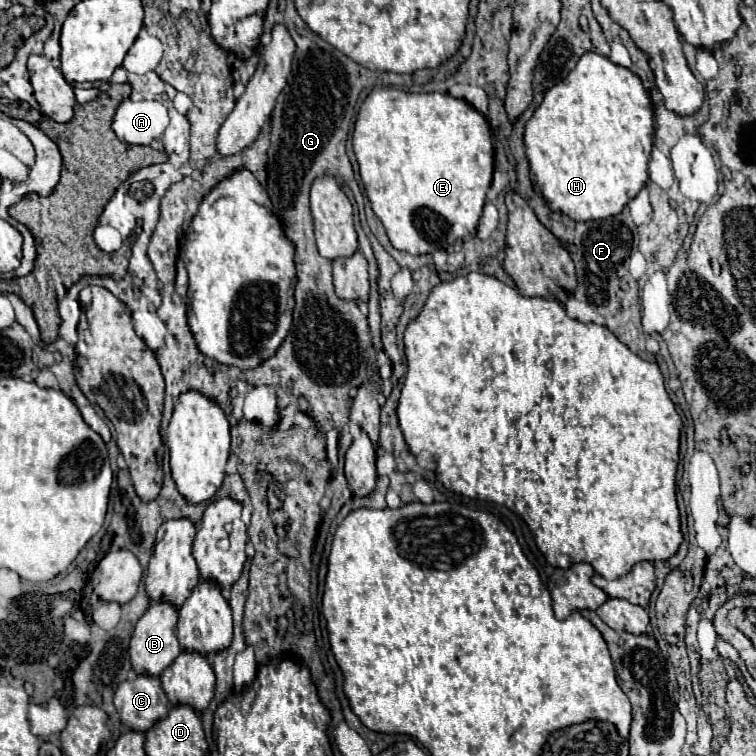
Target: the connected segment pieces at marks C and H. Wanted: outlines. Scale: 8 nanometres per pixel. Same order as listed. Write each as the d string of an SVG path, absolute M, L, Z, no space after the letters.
M139 674L135 680L127 680L117 686L115 708L127 728L145 732L155 720L167 714L169 700L163 692L159 676Z
M585 52L569 76L545 92L543 102L525 124L525 154L547 206L553 212L567 214L575 222L619 214L647 182L653 130L653 106L641 78L597 52Z

